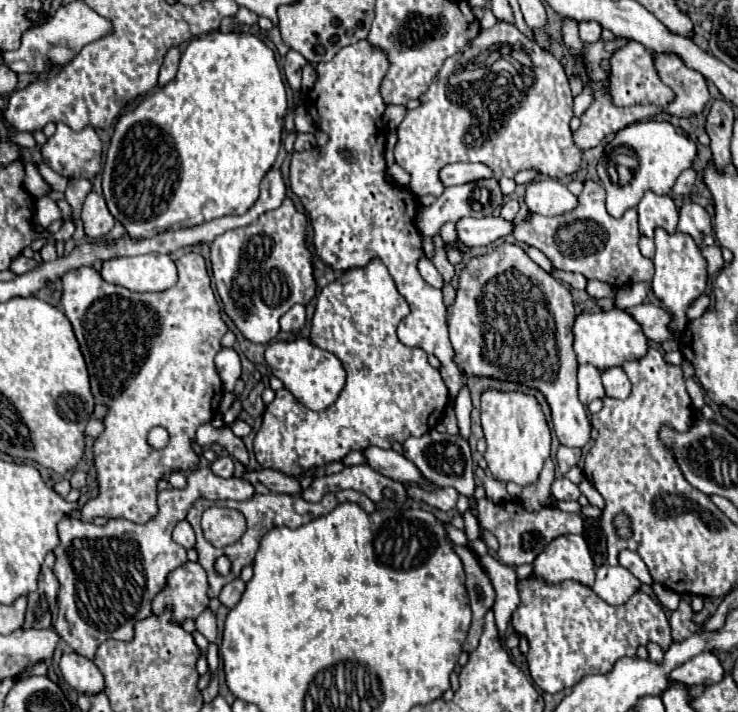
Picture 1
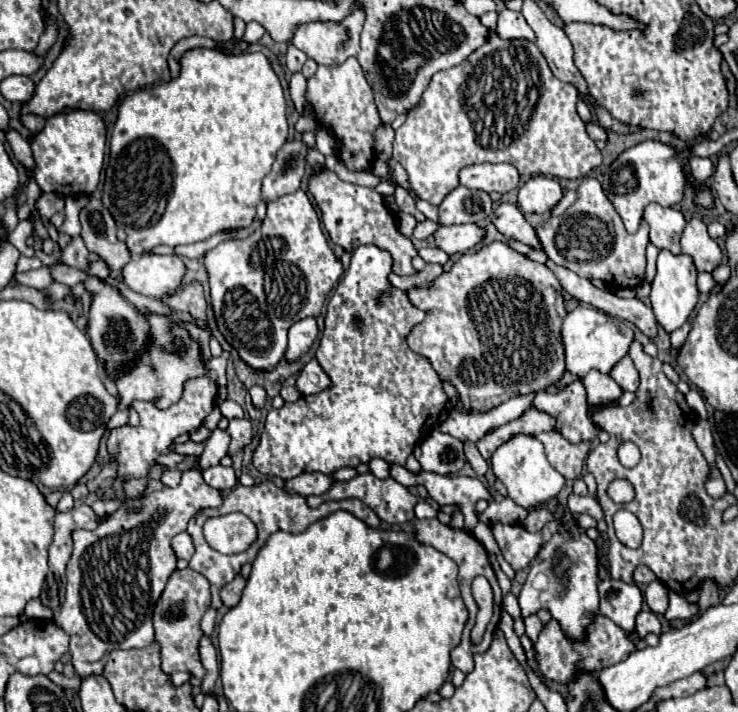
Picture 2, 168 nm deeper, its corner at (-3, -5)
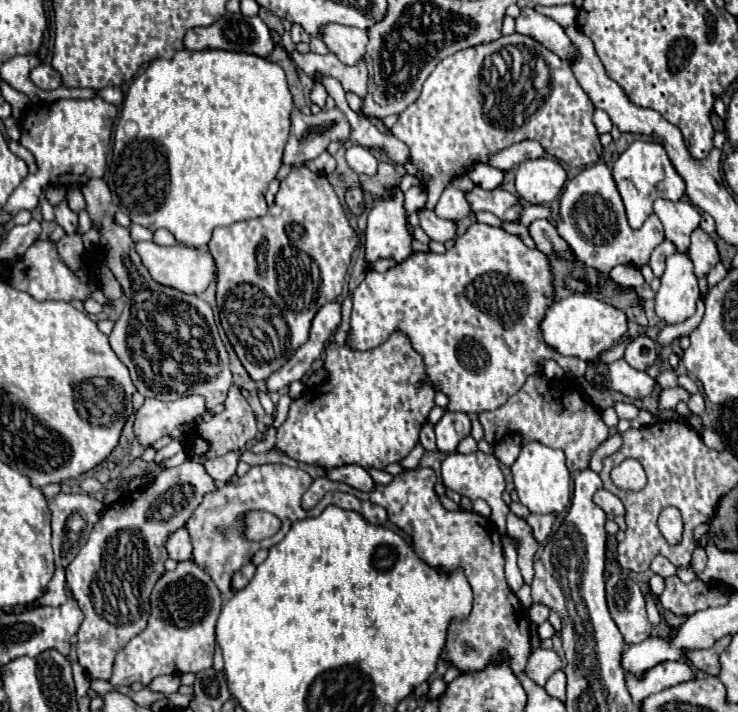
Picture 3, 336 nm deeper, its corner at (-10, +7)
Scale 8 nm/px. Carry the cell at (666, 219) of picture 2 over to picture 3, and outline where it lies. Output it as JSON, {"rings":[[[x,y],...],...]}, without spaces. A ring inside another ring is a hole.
{"rings":[[[658,198],[654,202],[654,214],[660,218],[666,238],[674,242],[676,250],[686,252],[690,244],[690,234],[700,224],[700,214],[690,202],[670,202],[666,198]]]}

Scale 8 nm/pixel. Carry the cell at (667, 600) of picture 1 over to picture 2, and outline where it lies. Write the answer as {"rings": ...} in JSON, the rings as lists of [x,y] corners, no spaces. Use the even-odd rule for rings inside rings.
{"rings":[[[651,582],[645,590],[645,602],[655,614],[663,614],[669,606],[669,594],[667,588],[661,582]]]}

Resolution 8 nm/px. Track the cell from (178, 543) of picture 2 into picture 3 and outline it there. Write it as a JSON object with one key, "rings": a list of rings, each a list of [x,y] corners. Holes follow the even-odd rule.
{"rings":[[[186,526],[178,528],[170,538],[168,538],[168,556],[172,560],[190,560],[192,558],[192,540],[190,540],[190,534],[186,530]]]}

